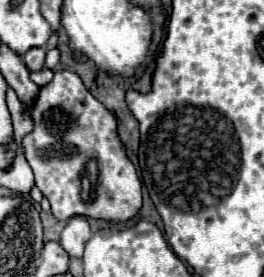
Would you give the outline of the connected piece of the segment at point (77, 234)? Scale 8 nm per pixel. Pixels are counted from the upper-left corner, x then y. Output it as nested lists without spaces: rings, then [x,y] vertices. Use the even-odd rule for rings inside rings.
[[[76,215],[72,217],[66,227],[62,229],[62,235],[60,235],[60,243],[62,247],[70,253],[70,257],[82,257],[84,253],[84,247],[90,239],[92,231],[90,231],[90,225],[88,225],[88,219],[82,217],[82,215]]]

